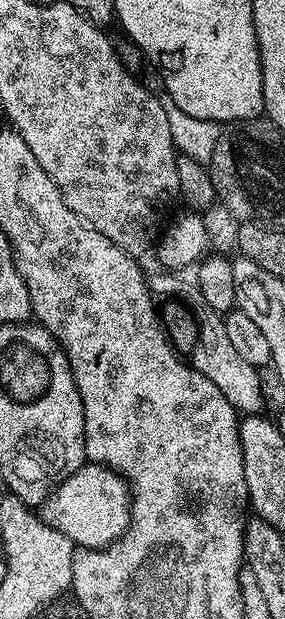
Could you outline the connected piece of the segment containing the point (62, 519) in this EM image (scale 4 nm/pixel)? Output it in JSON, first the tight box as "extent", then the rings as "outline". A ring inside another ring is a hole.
{"extent":[37,461,131,548],"outline":[[[87,461],[48,495],[37,514],[80,548],[107,547],[116,543],[131,523],[131,488],[115,471]]]}

